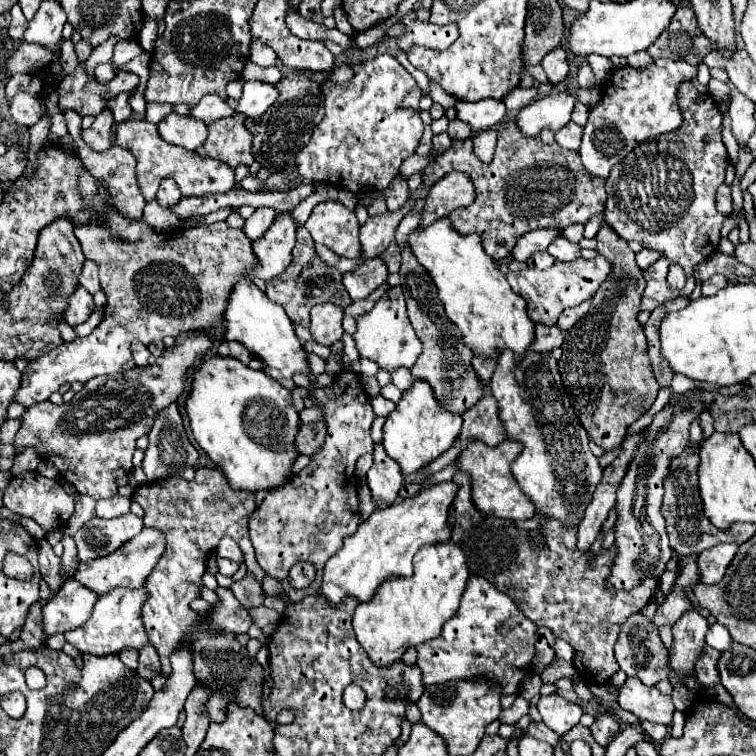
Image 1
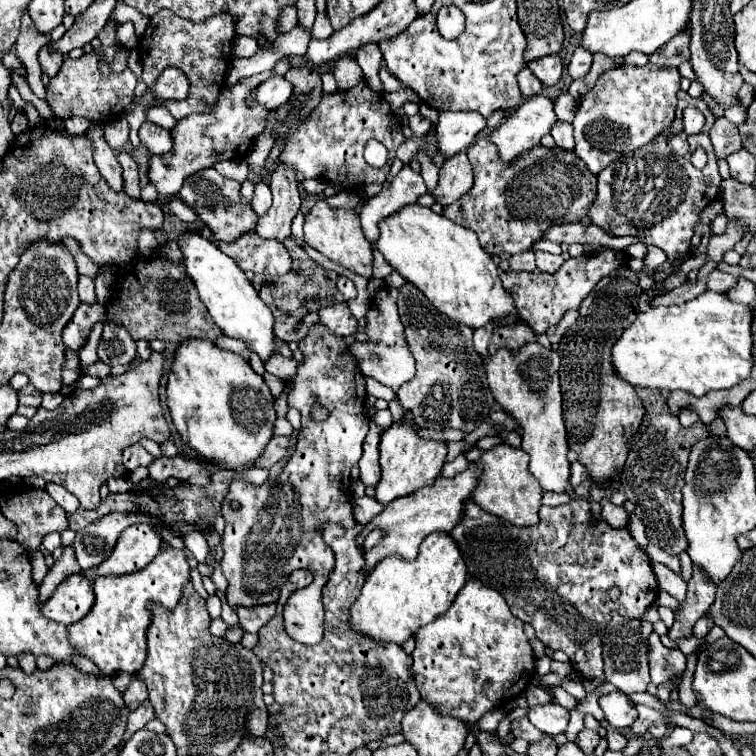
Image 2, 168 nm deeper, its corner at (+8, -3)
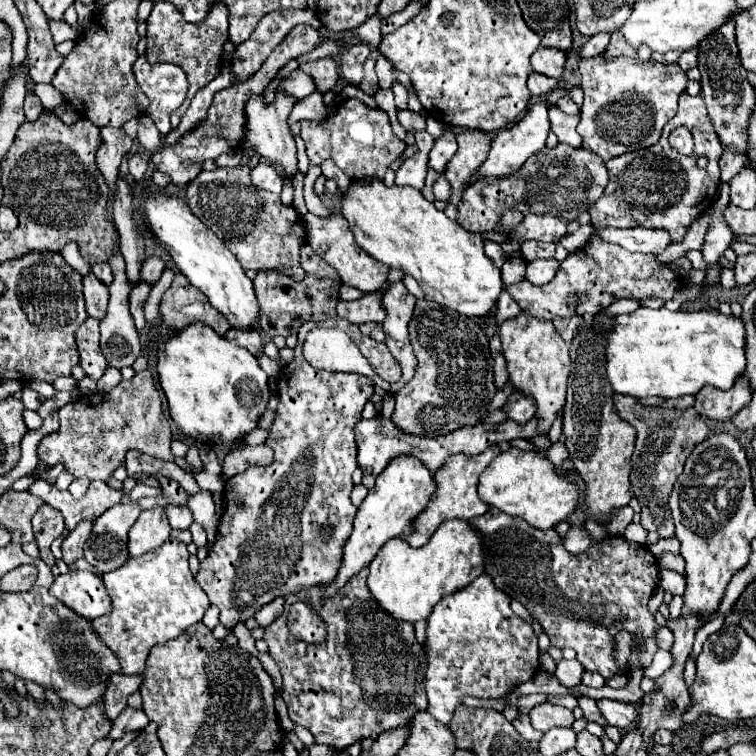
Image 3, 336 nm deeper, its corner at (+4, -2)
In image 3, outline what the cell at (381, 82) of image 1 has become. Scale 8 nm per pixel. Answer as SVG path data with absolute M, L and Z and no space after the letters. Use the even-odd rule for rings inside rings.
M344 99L334 111L322 121L300 121L300 137L306 145L310 165L320 167L326 159L334 161L350 179L362 179L366 175L378 175L384 179L390 163L400 157L406 143L400 141L390 125L384 109L374 109L360 99Z

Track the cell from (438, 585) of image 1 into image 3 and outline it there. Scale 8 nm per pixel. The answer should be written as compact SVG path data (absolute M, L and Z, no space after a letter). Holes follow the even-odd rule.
M460 519L444 521L424 547L414 549L402 539L388 541L368 569L368 589L384 613L396 617L396 621L416 623L426 619L442 597L456 593L482 575L482 541L468 523Z

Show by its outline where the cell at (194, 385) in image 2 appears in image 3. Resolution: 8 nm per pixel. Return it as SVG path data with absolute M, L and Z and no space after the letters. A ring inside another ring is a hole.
M192 323L180 333L158 343L158 375L168 399L170 417L180 427L180 431L198 441L202 439L204 443L222 445L226 451L246 447L242 441L244 435L258 427L258 421L268 407L268 375L260 369L256 357L250 355L246 349L238 347L236 341L226 341L204 323Z

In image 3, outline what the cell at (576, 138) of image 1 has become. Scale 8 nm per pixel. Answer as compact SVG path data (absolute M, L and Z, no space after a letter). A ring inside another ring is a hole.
M556 105L550 107L550 123L552 123L552 131L556 133L560 143L568 143L572 147L582 147L582 139L576 133L576 125L578 125L580 117L572 117L562 113Z

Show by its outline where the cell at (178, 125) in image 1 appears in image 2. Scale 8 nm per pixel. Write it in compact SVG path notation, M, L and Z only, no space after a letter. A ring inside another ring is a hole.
M144 122L138 134L140 134L140 142L148 148L150 154L166 154L168 150L172 150L170 130L164 130L152 122Z

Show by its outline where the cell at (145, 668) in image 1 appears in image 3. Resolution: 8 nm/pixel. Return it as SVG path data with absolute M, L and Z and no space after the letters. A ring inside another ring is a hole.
M126 707L114 721L110 737L112 739L120 739L126 731L134 731L134 729L144 729L148 725L148 717L142 709L134 709L134 707Z

